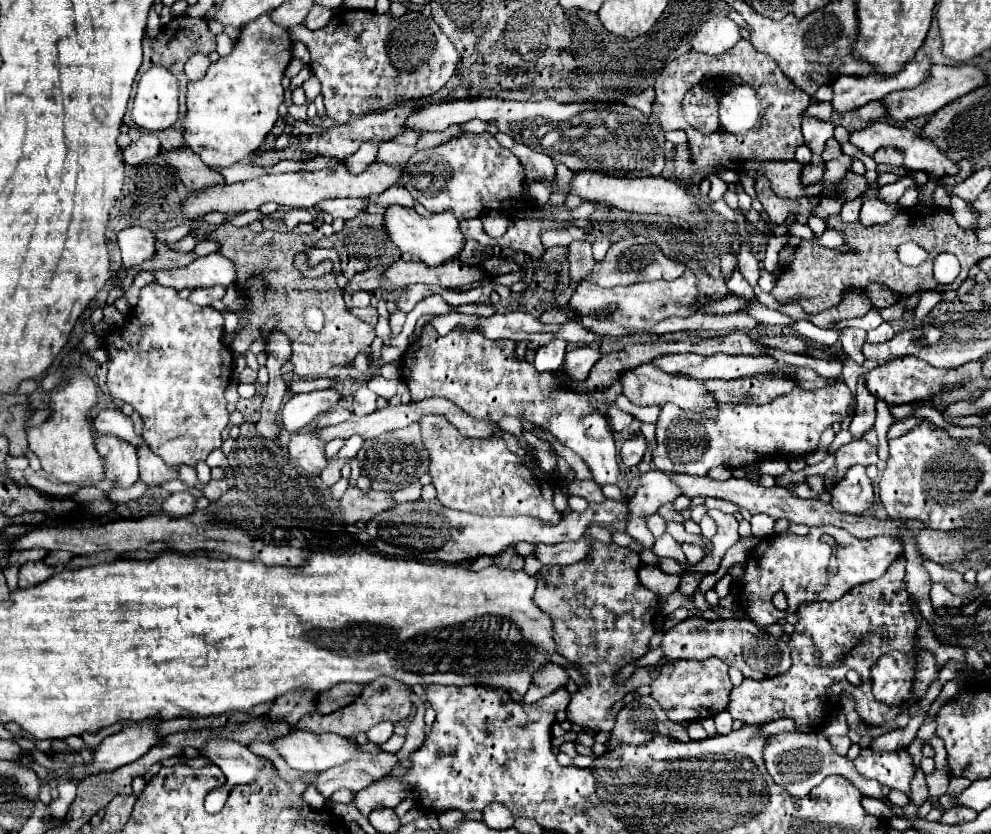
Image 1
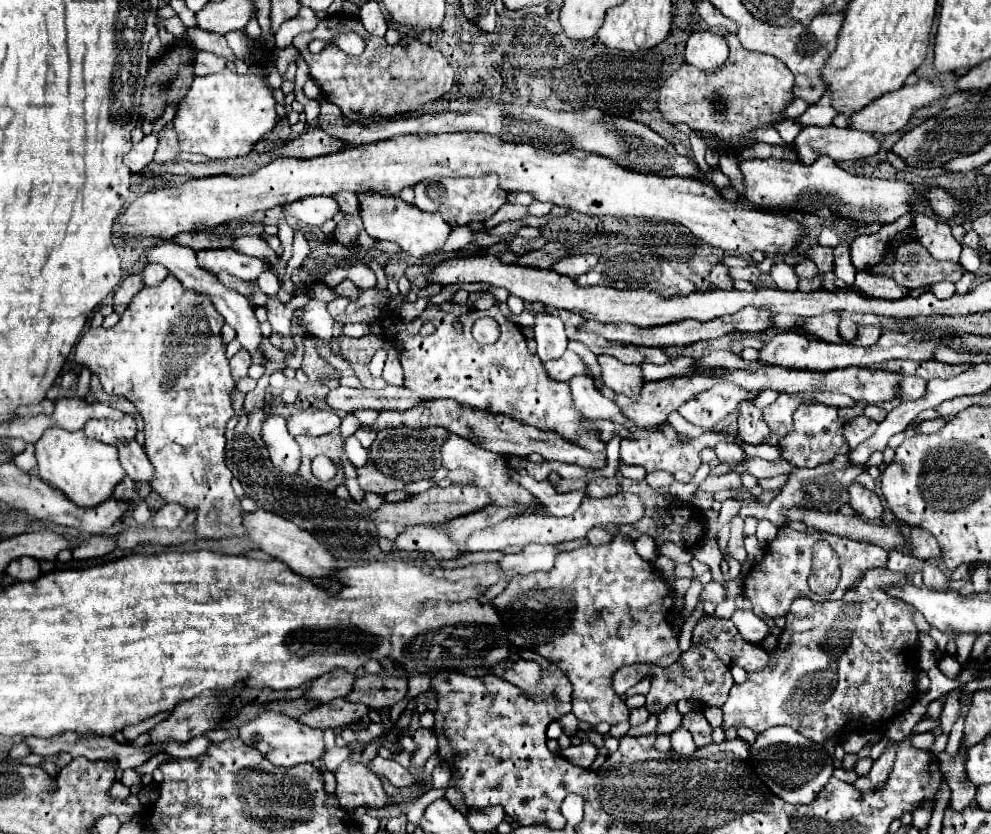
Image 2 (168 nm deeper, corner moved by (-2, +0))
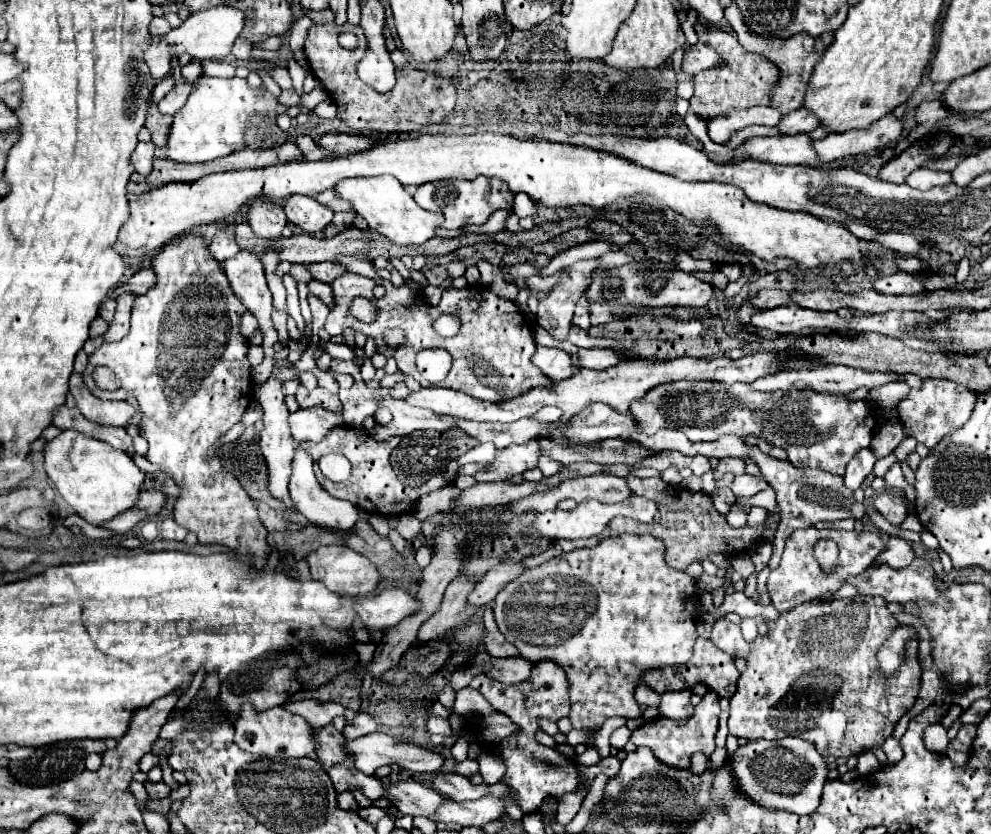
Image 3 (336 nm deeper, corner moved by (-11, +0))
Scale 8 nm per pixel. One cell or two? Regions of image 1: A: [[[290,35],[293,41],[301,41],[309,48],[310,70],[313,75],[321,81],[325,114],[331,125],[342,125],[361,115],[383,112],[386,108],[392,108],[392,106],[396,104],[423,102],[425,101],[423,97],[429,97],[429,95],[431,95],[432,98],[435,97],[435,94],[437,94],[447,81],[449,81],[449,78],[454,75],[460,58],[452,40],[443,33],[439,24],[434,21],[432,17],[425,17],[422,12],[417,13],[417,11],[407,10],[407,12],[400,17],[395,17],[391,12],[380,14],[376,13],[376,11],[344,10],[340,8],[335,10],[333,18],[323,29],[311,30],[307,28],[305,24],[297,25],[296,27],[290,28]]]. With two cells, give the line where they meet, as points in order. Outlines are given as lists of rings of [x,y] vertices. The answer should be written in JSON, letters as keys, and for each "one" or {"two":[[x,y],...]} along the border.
{"A":"one"}

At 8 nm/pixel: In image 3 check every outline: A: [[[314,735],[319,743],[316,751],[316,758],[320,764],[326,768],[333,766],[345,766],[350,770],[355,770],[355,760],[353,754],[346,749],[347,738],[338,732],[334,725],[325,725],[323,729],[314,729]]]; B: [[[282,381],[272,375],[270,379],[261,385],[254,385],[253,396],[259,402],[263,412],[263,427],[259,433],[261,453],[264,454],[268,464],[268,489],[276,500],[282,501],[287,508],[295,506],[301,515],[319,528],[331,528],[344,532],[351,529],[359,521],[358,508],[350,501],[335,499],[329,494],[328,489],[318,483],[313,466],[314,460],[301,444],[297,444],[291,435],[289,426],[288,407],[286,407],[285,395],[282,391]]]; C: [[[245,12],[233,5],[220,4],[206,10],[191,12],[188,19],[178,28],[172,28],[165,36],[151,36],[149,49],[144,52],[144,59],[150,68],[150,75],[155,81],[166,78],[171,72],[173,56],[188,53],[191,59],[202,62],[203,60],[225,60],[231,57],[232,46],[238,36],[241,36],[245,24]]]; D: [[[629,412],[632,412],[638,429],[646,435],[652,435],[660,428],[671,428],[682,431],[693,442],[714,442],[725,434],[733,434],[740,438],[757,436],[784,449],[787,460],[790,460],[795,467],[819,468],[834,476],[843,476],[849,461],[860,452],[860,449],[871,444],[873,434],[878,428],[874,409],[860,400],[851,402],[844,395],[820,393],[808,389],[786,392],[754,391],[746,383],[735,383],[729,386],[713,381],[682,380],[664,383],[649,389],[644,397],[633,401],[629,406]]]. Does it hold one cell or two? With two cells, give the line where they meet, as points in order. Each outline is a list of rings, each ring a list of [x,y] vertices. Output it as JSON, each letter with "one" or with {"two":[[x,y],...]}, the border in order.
{"A":"one","B":{"two":[[297,444],[293,449],[290,475],[287,482],[288,495],[292,504]]},"C":"one","D":"one"}

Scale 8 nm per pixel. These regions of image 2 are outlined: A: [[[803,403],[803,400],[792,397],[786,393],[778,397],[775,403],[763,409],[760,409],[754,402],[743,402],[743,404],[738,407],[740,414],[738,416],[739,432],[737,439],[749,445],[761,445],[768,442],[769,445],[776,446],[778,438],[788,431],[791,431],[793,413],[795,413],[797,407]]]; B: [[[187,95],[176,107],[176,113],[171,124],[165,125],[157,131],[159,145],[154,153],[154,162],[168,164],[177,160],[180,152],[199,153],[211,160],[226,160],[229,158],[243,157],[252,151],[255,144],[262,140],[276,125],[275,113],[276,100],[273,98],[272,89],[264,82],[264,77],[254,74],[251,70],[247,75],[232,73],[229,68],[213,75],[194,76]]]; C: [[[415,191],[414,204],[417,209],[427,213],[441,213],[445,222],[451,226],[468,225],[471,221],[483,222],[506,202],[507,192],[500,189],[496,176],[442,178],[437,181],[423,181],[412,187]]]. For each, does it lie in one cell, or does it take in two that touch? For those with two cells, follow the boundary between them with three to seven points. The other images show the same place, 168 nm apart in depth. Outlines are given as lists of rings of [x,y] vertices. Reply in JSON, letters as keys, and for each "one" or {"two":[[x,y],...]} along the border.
{"A":{"two":[[762,409],[763,418],[770,431],[767,437],[768,441]]},"B":{"two":[[171,123],[176,137],[180,151]]},"C":"one"}

